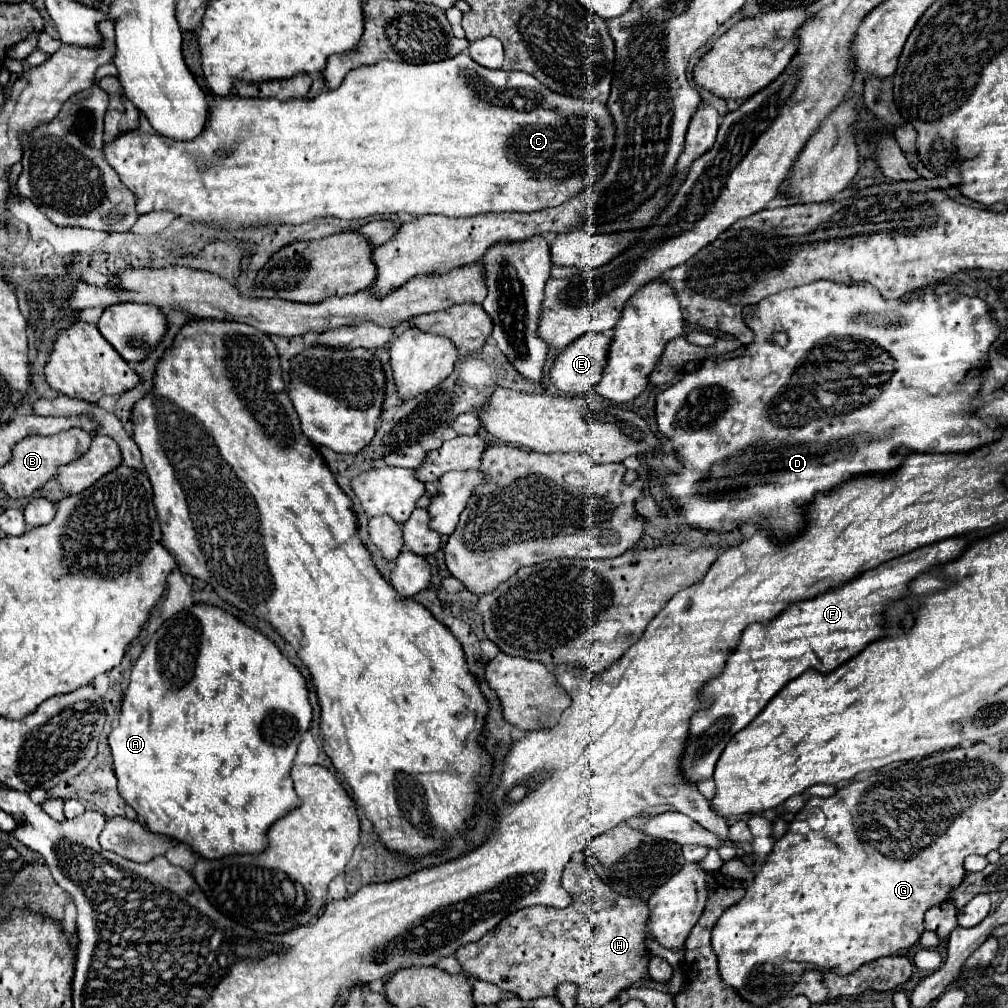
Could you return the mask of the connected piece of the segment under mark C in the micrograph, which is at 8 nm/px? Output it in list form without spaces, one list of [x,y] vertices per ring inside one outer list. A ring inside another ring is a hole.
[[[461,53],[453,59],[441,63],[425,63],[425,65],[407,65],[381,61],[377,65],[359,67],[347,73],[345,81],[335,91],[323,91],[313,101],[293,99],[293,101],[277,101],[277,99],[241,99],[241,97],[215,97],[215,105],[209,111],[209,121],[205,131],[193,141],[175,141],[161,137],[141,115],[141,127],[137,131],[129,131],[117,137],[113,143],[105,145],[107,163],[117,171],[119,179],[137,195],[137,213],[151,211],[173,211],[183,217],[191,217],[205,225],[219,225],[223,229],[241,229],[253,223],[293,223],[301,225],[313,221],[317,217],[339,217],[339,219],[365,219],[369,215],[383,213],[409,213],[409,215],[447,215],[447,217],[467,217],[489,211],[541,211],[547,207],[557,207],[569,197],[577,195],[581,189],[589,189],[601,173],[605,173],[605,165],[609,165],[609,157],[613,155],[613,117],[609,117],[607,105],[601,101],[589,101],[589,97],[565,97],[559,95],[545,85],[541,85],[533,75],[523,71],[491,71],[475,61],[467,53]],[[217,149],[229,149],[227,157],[217,157]]]

